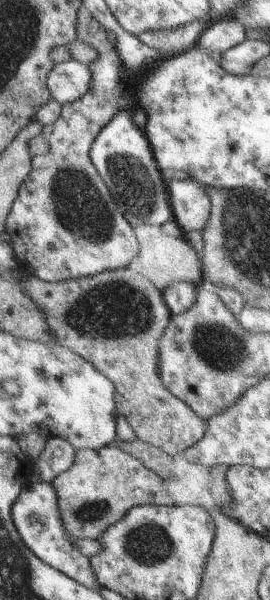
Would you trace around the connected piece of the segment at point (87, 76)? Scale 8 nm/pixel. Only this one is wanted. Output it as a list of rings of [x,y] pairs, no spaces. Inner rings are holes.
[[[74,58],[56,64],[48,82],[52,98],[67,105],[80,100],[91,89],[91,68]]]

